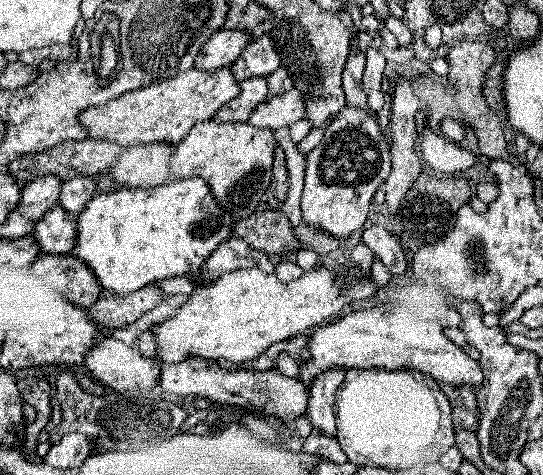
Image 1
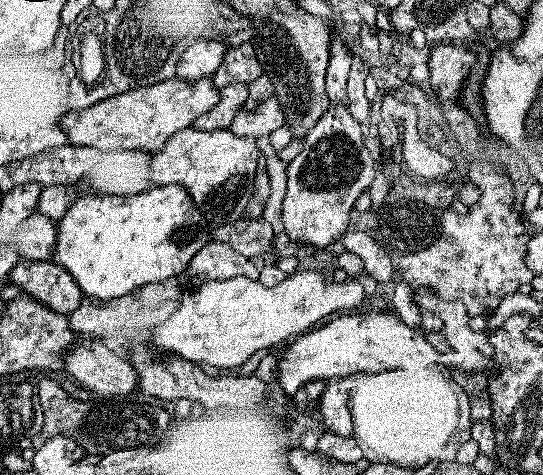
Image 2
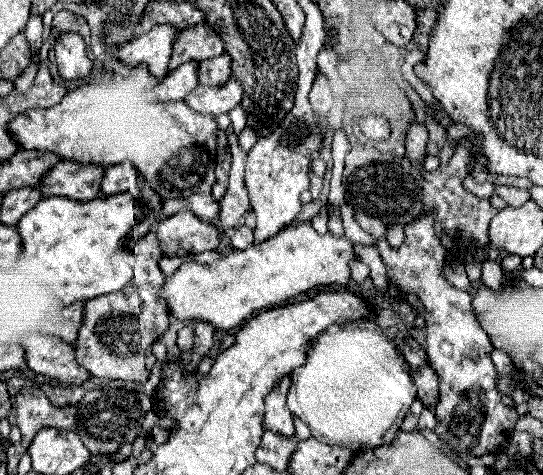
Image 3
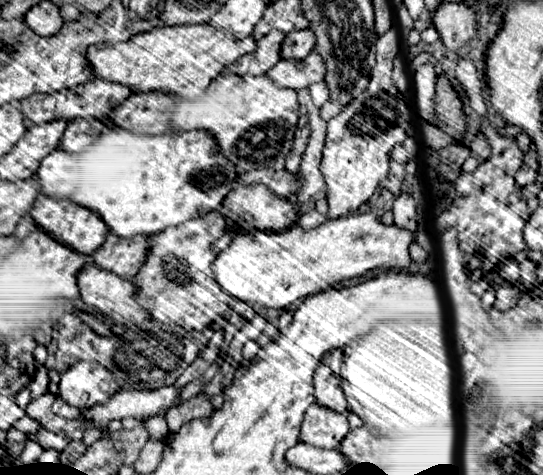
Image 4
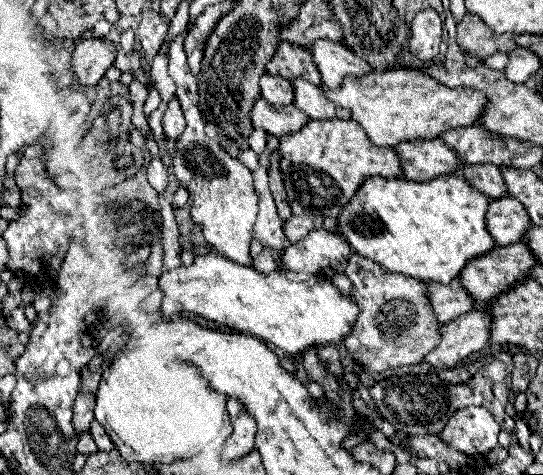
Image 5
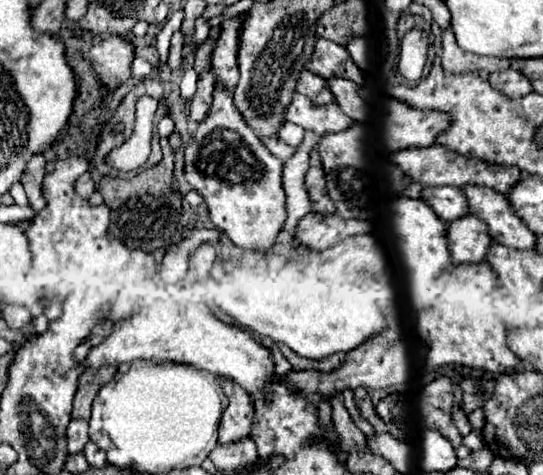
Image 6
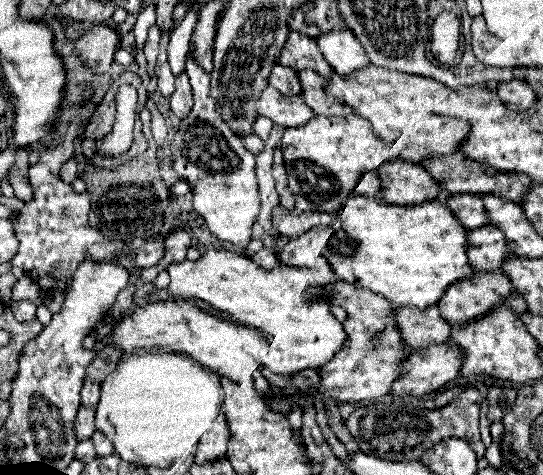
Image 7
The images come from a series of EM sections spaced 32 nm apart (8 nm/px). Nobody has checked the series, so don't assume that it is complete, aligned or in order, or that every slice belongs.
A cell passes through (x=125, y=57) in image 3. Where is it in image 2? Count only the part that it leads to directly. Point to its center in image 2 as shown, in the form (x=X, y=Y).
(x=202, y=60)

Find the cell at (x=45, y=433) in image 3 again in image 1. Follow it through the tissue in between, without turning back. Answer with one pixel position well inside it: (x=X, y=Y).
(x=74, y=450)

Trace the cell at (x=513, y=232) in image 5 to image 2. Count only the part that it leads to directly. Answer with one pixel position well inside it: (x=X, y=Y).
(x=36, y=239)

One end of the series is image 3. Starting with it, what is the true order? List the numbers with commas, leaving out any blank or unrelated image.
3, 5, 4, 7, 6, 2, 1

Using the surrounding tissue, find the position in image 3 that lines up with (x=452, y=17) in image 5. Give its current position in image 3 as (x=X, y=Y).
(x=41, y=39)

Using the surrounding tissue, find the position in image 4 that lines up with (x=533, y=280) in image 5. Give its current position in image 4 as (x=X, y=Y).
(x=29, y=235)

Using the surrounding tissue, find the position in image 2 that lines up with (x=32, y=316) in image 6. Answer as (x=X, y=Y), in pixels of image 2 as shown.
(x=499, y=325)

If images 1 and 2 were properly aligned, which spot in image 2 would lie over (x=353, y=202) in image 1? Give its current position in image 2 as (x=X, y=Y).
(x=337, y=207)

